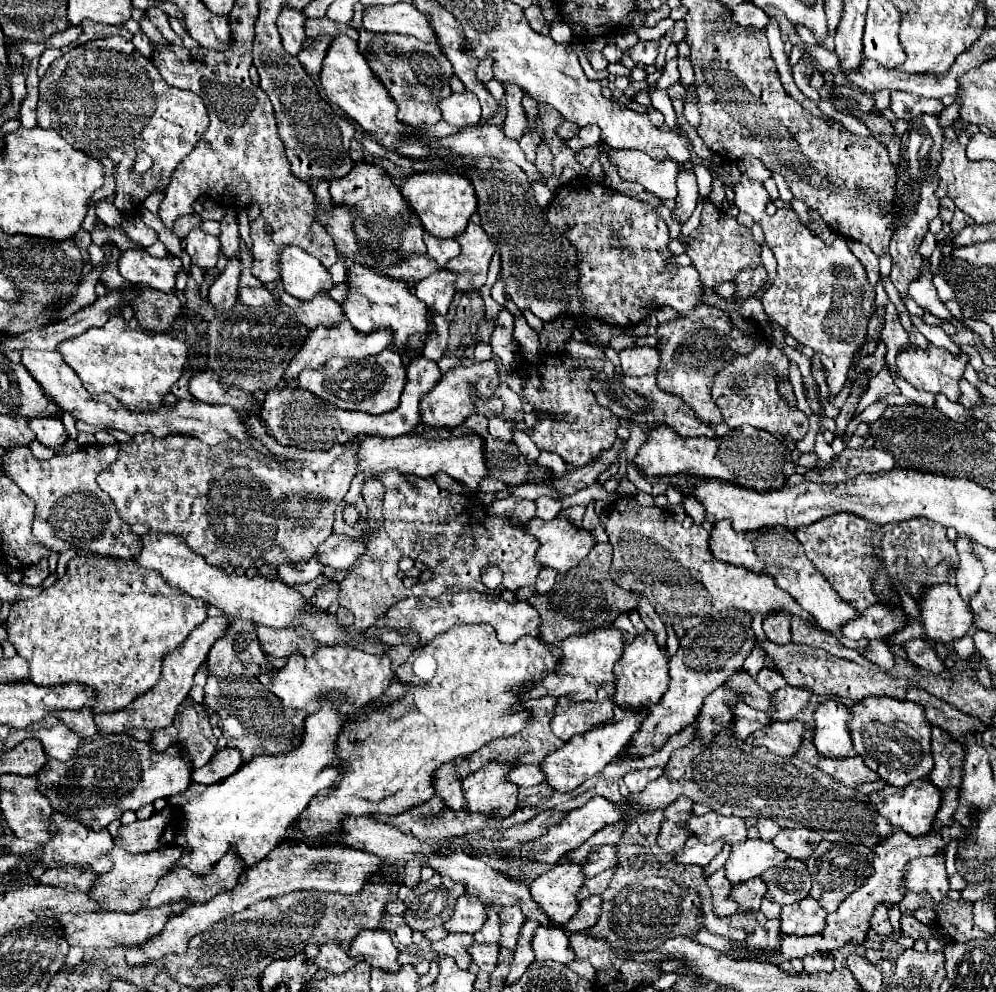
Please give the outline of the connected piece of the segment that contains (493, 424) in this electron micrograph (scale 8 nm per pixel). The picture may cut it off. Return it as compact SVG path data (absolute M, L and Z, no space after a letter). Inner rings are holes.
M487 415L489 417L489 433L493 439L509 439L513 441L511 437L511 425L501 417L501 415Z

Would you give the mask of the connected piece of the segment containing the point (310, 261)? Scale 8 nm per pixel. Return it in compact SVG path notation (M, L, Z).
M287 247L281 253L281 281L289 295L309 301L317 293L329 293L335 285L331 273L299 247Z

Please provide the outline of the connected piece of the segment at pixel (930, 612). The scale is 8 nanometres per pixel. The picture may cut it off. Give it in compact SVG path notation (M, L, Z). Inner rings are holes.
M949 583L923 591L923 599L917 599L917 605L923 635L931 641L951 645L963 637L973 623L971 607L959 597L957 587Z

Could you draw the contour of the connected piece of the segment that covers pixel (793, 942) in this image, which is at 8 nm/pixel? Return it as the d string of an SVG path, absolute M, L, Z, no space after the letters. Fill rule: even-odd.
M955 823L951 827L943 827L943 831L939 831L939 835L923 835L923 837L913 837L907 835L905 831L895 831L895 835L887 837L885 841L881 841L875 847L875 857L873 857L873 875L857 889L853 891L835 913L827 915L827 925L823 929L823 933L819 935L811 935L811 937L787 937L781 935L779 941L779 951L775 951L775 955L759 955L759 951L751 951L749 947L733 941L731 943L731 951L739 957L739 959L763 959L767 963L775 963L781 965L783 961L791 961L791 959L805 959L807 955L819 953L819 951L833 951L839 949L847 943L865 943L867 941L867 933L869 933L869 921L873 917L873 911L877 905L893 905L903 901L905 891L903 891L903 867L921 855L933 855L935 851L943 849L949 841L959 839L959 835L963 835L963 827L959 827L959 823Z

